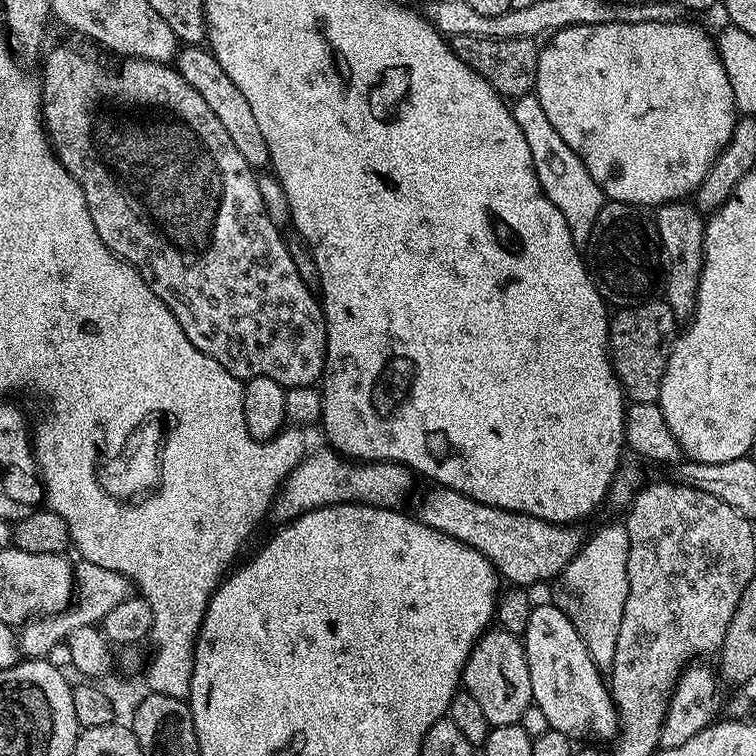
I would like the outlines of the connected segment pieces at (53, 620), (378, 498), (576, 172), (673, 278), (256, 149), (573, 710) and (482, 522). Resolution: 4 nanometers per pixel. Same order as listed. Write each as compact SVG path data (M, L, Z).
M77 559L74 564L74 595L72 603L64 609L63 612L55 612L52 616L42 616L33 618L19 629L19 650L25 657L28 658L44 658L49 655L48 651L51 648L56 648L65 643L68 635L74 630L78 630L82 626L99 625L106 618L106 614L110 614L110 610L114 610L114 606L120 605L121 602L126 602L126 598L133 595L133 585L122 574L118 574L118 570L106 570L102 566L98 566L95 562L86 562L85 560Z
M335 450L327 451L309 451L283 480L270 509L277 521L287 522L311 508L325 508L331 504L369 504L375 508L395 509L399 505L396 503L412 488L414 473L404 464L391 464L385 460L349 460Z
M535 94L515 97L510 107L514 122L518 122L518 130L522 130L522 135L526 137L526 146L530 146L530 158L534 158L534 170L546 198L550 198L550 202L562 210L562 218L566 218L566 226L570 226L572 241L578 246L584 245L590 238L598 210L602 210L606 203L603 190L598 182L594 182L594 178L590 178L590 170L586 170L578 154L574 154L574 150L562 142L562 137L558 130L554 130L550 118L546 118L546 110L542 110L542 102L538 102Z
M673 202L661 204L655 209L654 223L660 238L662 257L662 296L670 310L674 310L677 321L684 322L696 307L696 291L700 289L700 275L704 265L705 217L691 203Z
M184 46L177 51L174 57L174 67L198 94L202 94L206 106L214 110L218 122L222 122L226 134L230 134L230 142L234 142L234 147L238 149L238 154L246 158L246 162L253 170L264 170L269 167L268 147L266 138L262 138L262 130L258 126L258 121L254 119L254 113L250 111L250 102L246 102L246 94L234 86L233 80L218 66L218 58L204 46Z
M537 603L530 614L530 622L526 622L526 630L522 637L526 662L530 670L530 686L532 687L532 699L546 714L546 722L549 728L558 730L562 734L571 736L573 741L584 742L589 736L589 741L611 741L618 732L618 717L616 703L612 700L609 685L602 677L601 669L590 658L578 630L572 625L572 620L567 614L562 614L559 607L551 608L548 604Z
M439 486L431 489L420 500L420 505L414 509L417 520L421 520L426 526L446 534L450 538L458 538L466 546L481 552L486 559L491 562L497 573L501 577L508 579L507 583L512 586L529 586L536 584L539 580L552 580L561 575L563 570L574 557L581 546L582 535L580 536L579 527L566 524L551 524L542 518L534 518L525 512L511 512L502 510L498 506L486 506L486 502L478 502L458 490L450 490Z

